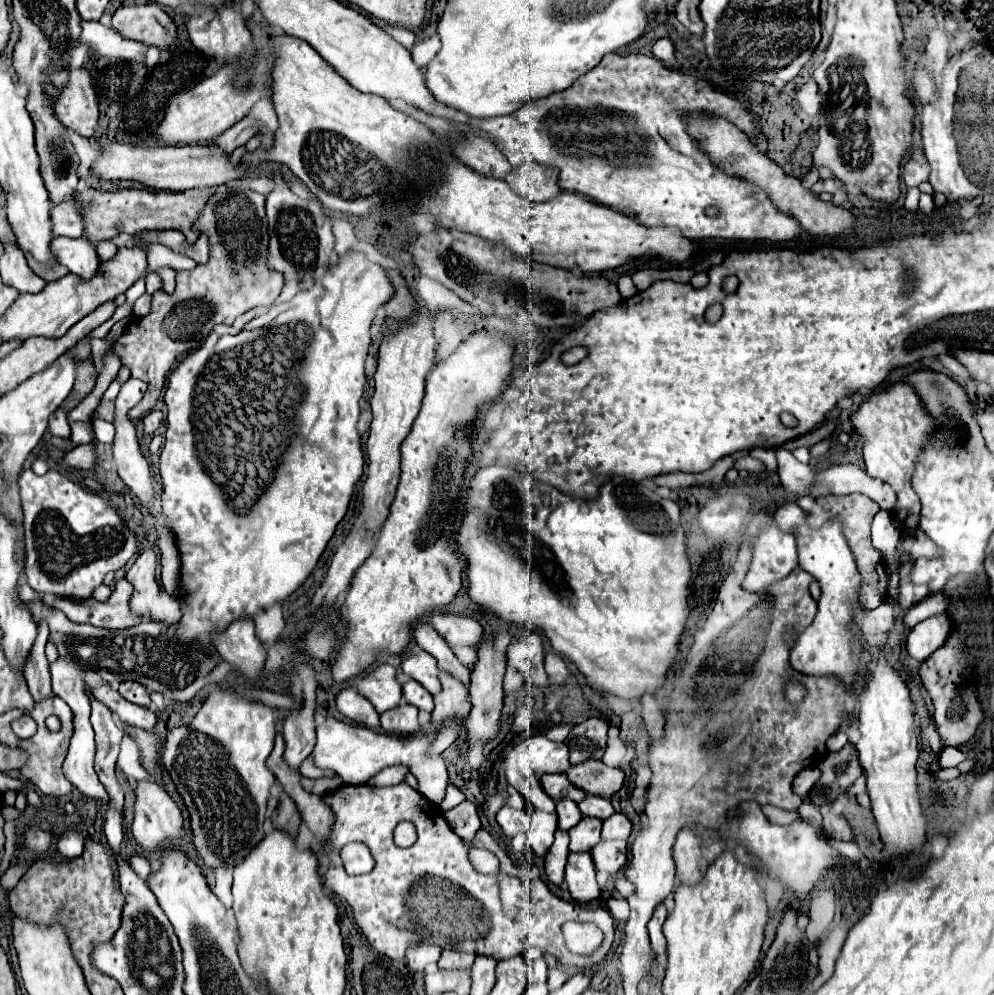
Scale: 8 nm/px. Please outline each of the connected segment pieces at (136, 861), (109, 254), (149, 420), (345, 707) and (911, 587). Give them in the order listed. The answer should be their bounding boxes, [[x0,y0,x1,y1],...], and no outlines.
[[130,854,152,880],[97,240,118,263],[142,410,164,434],[336,688,380,730],[898,564,928,610]]

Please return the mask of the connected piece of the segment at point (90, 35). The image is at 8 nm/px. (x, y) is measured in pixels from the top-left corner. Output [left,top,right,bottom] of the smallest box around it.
[82,22,140,60]

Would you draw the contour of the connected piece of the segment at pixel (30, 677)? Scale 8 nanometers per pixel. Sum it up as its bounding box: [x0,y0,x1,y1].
[24,624,52,702]

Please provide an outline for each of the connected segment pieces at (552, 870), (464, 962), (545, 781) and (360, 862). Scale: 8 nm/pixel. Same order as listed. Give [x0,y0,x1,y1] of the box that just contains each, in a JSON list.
[[546,830,570,886],[438,950,476,970],[542,774,586,802],[340,842,374,874]]

